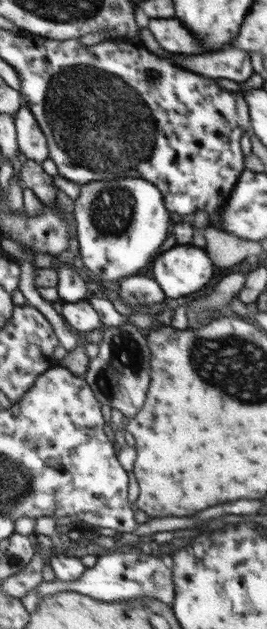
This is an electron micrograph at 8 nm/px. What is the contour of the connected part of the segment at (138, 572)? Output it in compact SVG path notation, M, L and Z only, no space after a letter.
M126 549L122 553L113 553L97 557L97 563L84 571L83 576L76 581L64 583L56 580L42 582L38 585L40 599L60 591L73 591L85 594L102 602L126 602L136 600L160 600L172 605L174 600L174 582L172 569L167 560L155 556L154 553L138 549Z

